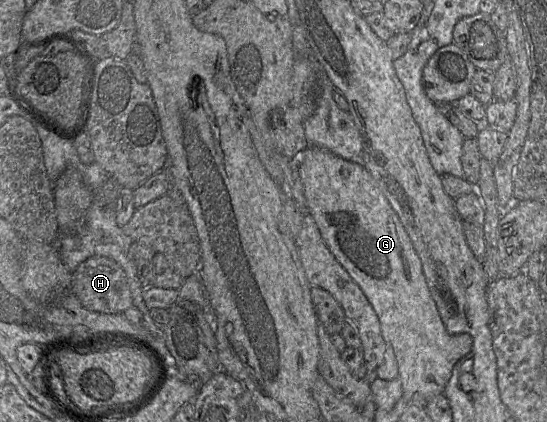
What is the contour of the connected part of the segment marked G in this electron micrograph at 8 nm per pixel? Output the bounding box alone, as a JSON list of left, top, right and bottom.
[292,146,472,404]

